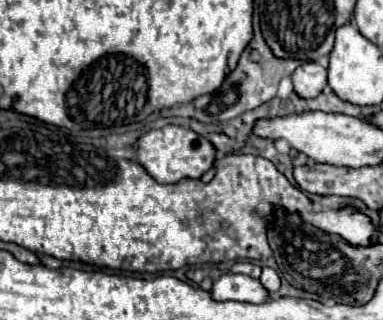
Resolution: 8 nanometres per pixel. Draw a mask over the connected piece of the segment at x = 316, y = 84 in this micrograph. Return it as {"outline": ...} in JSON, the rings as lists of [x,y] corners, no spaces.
{"outline":[[[318,61],[302,63],[294,71],[292,81],[294,81],[294,91],[300,97],[306,97],[306,99],[316,97],[322,93],[324,85],[326,85],[326,69]]]}

